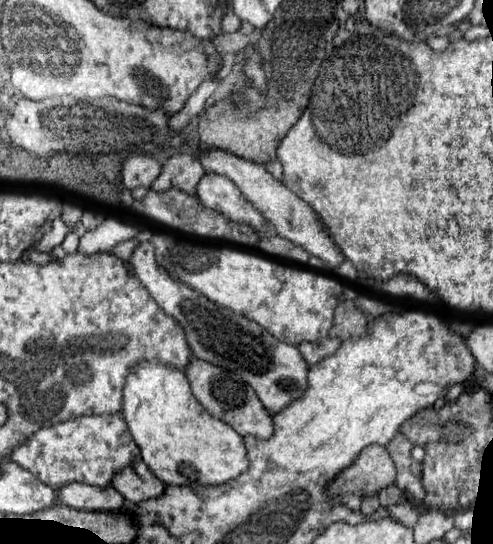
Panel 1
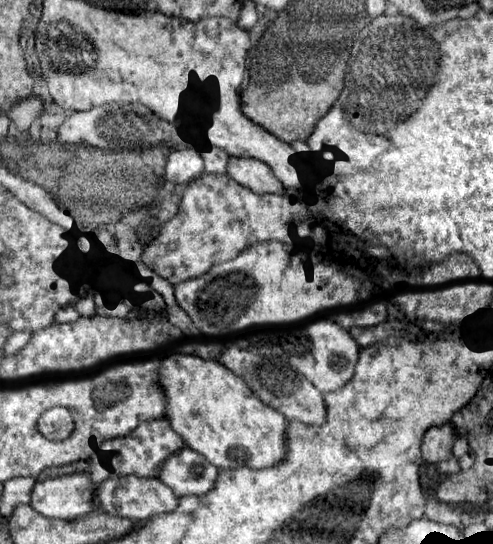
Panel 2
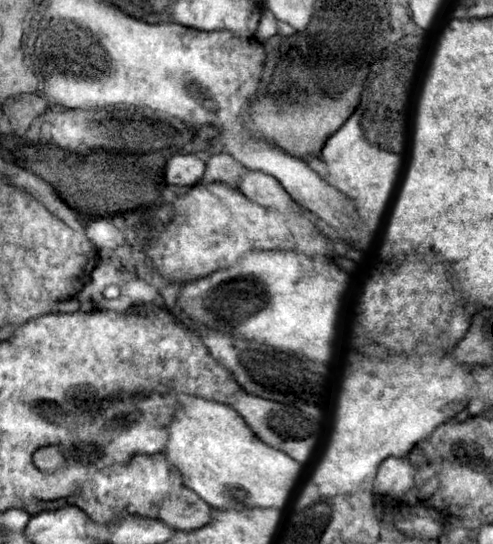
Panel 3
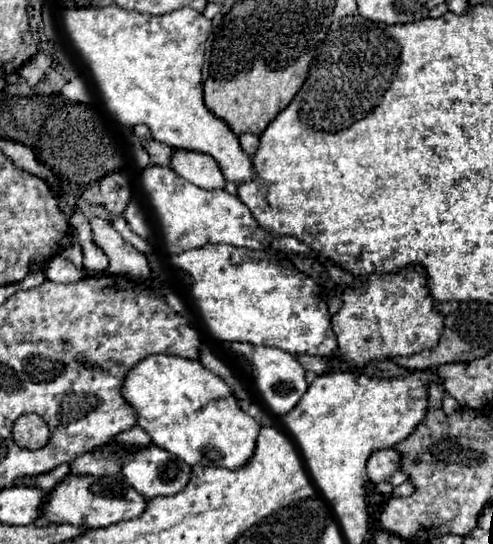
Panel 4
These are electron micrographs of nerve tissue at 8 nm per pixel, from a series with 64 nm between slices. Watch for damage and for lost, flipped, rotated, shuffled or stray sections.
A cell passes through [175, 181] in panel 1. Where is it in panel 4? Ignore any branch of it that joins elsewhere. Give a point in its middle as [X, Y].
[162, 156]

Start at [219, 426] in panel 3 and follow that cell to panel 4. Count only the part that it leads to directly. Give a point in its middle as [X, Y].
[193, 415]

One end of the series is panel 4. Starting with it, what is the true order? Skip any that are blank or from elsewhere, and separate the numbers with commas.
4, 2, 3, 1

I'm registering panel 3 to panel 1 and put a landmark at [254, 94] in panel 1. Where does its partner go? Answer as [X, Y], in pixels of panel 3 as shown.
[299, 95]

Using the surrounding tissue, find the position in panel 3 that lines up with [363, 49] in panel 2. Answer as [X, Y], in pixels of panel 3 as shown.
[385, 67]

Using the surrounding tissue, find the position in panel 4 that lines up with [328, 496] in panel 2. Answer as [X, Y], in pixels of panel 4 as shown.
[300, 500]

